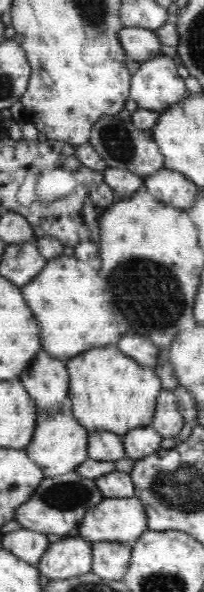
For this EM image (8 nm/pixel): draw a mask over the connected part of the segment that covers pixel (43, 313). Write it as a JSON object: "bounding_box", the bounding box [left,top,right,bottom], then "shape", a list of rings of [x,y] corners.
{"bounding_box":[22,255,122,358],"shape":[[[65,255],[47,259],[47,265],[39,271],[39,275],[23,285],[22,290],[28,307],[39,320],[43,349],[55,358],[74,358],[95,347],[115,345],[122,338],[94,264]]]}

